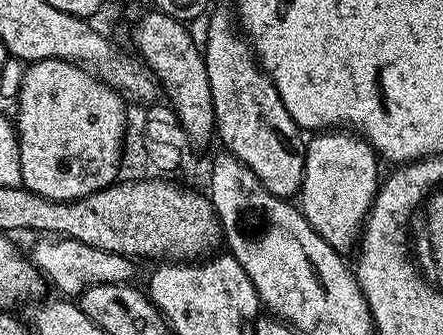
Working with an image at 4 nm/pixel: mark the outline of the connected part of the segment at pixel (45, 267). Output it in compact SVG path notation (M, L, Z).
M44 234L32 244L30 259L32 264L44 276L49 285L57 288L57 293L68 298L79 297L80 294L100 283L127 284L132 280L133 261L127 256L119 256L106 250L98 250L94 246L86 246L86 242L69 240L67 238L53 238Z

